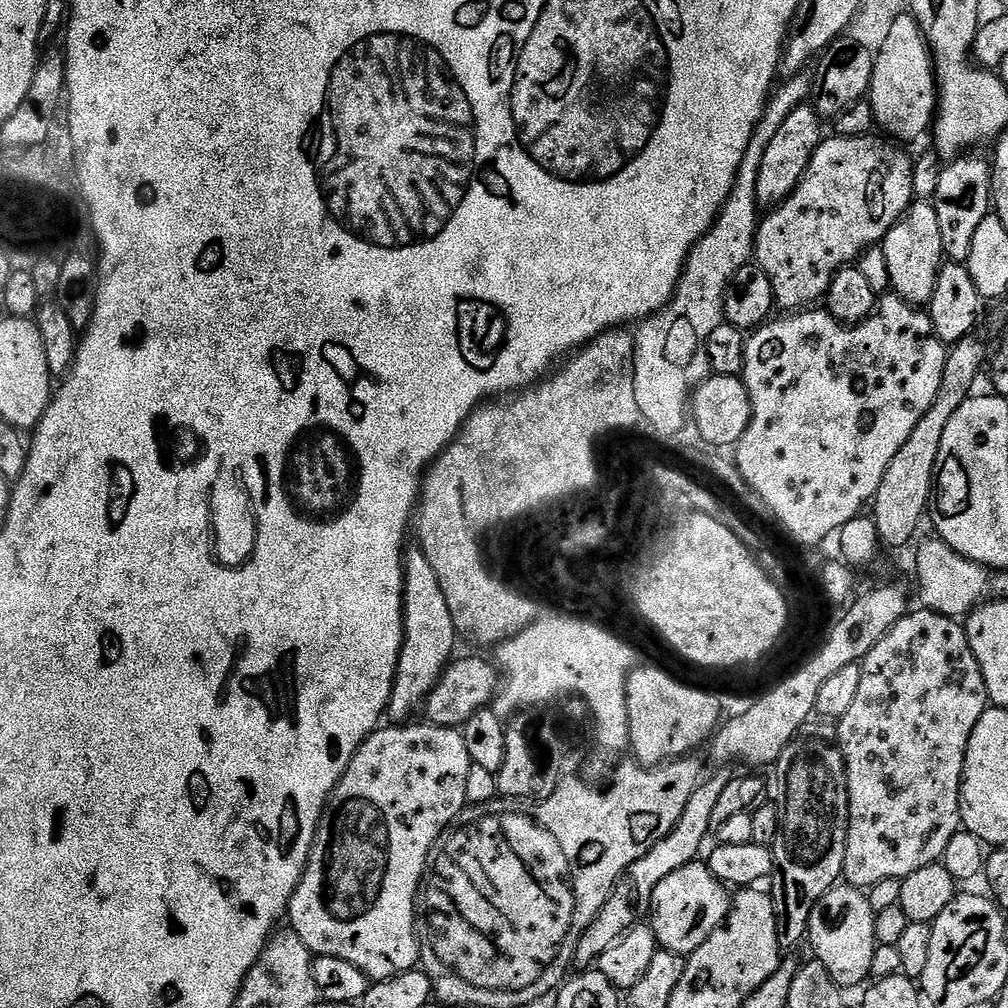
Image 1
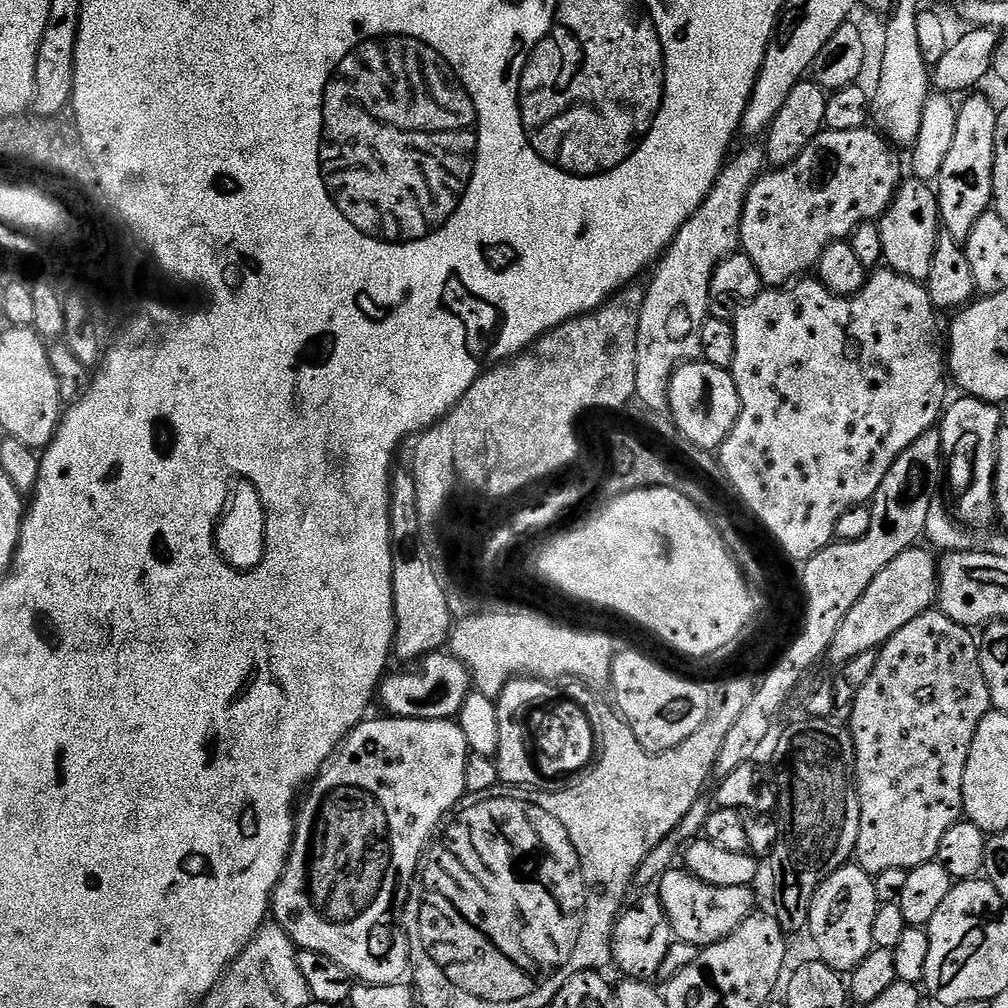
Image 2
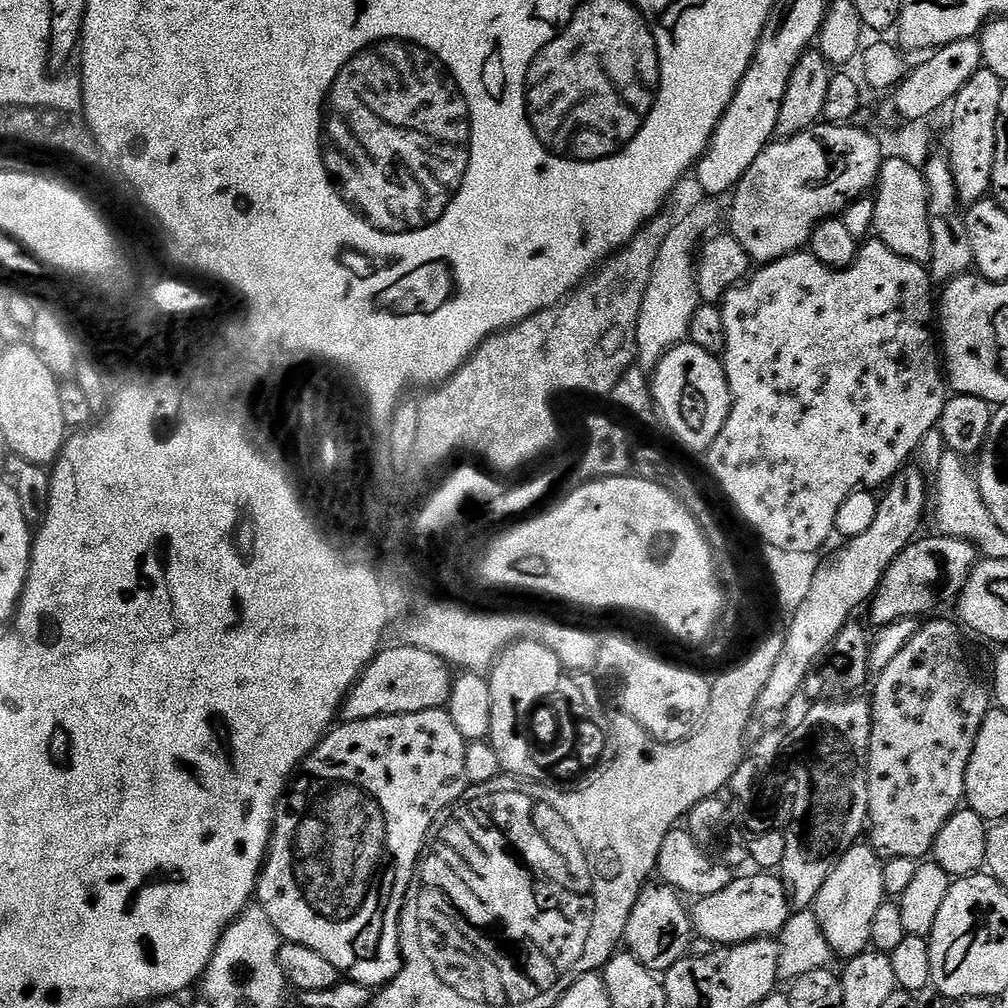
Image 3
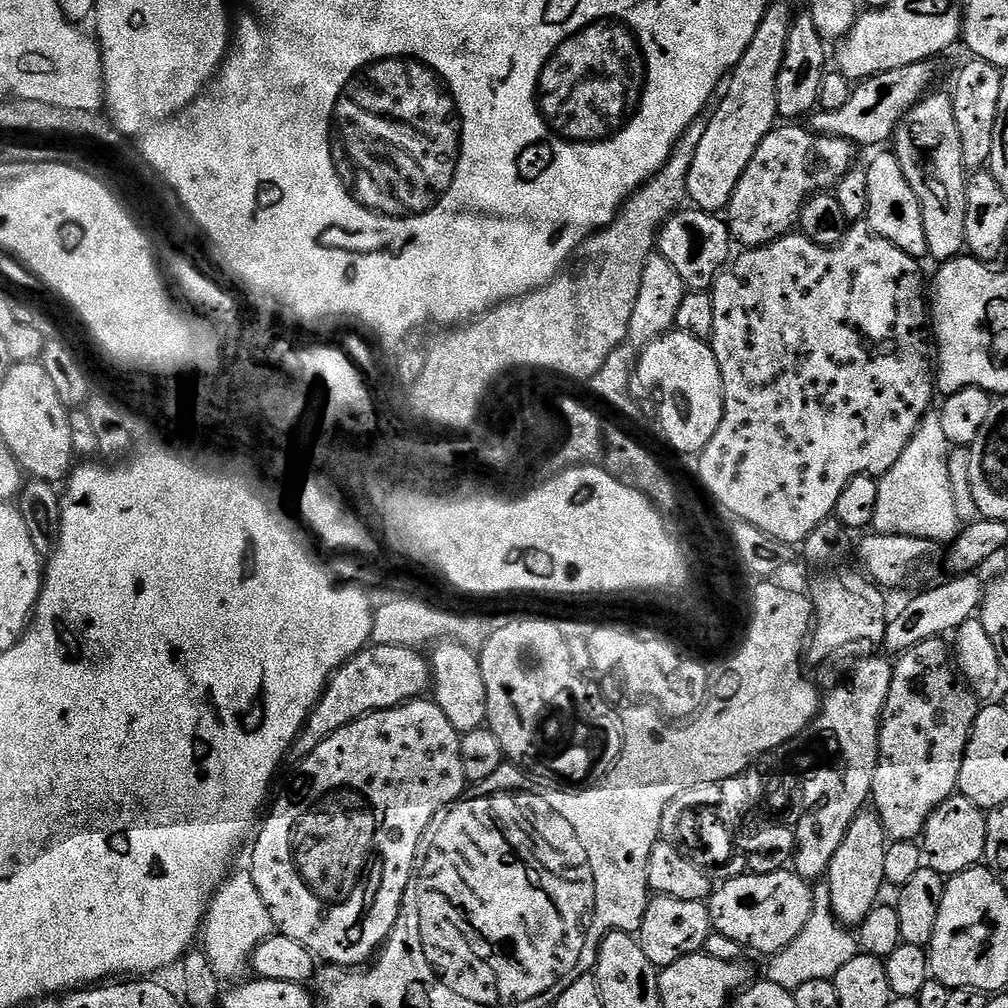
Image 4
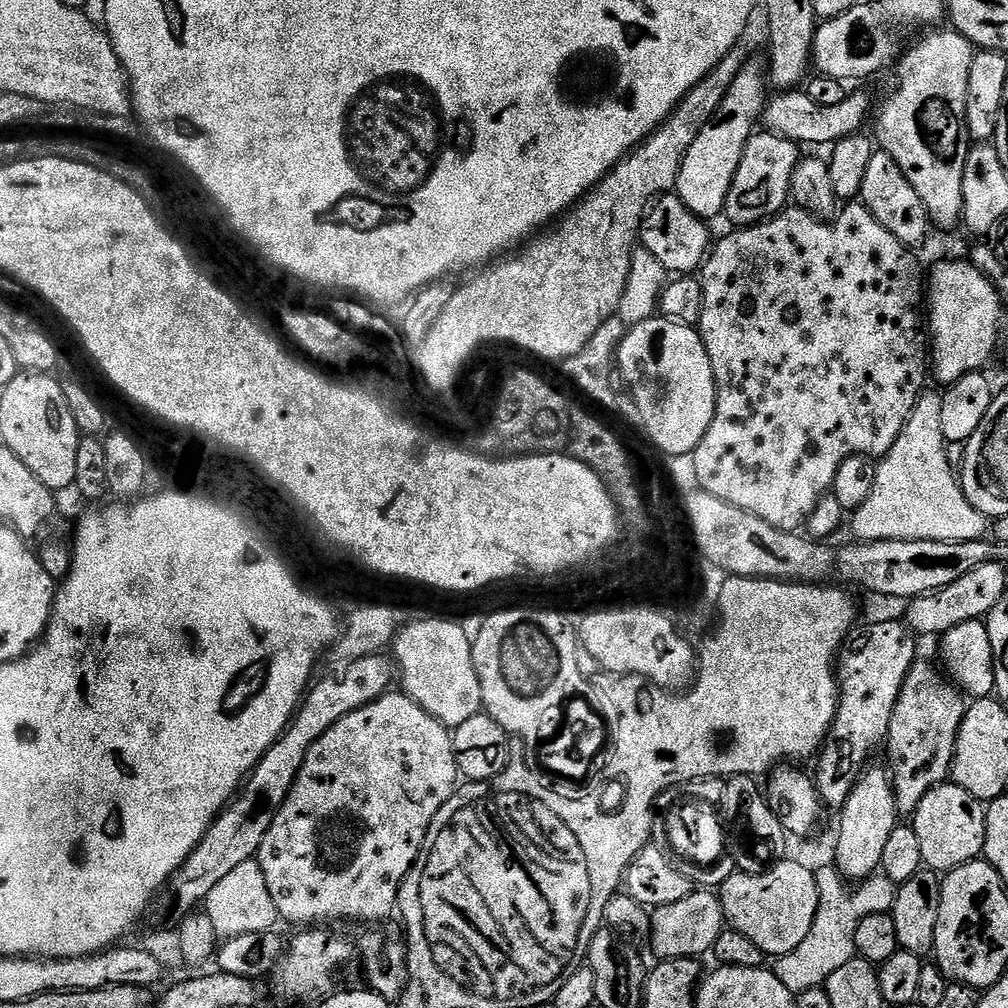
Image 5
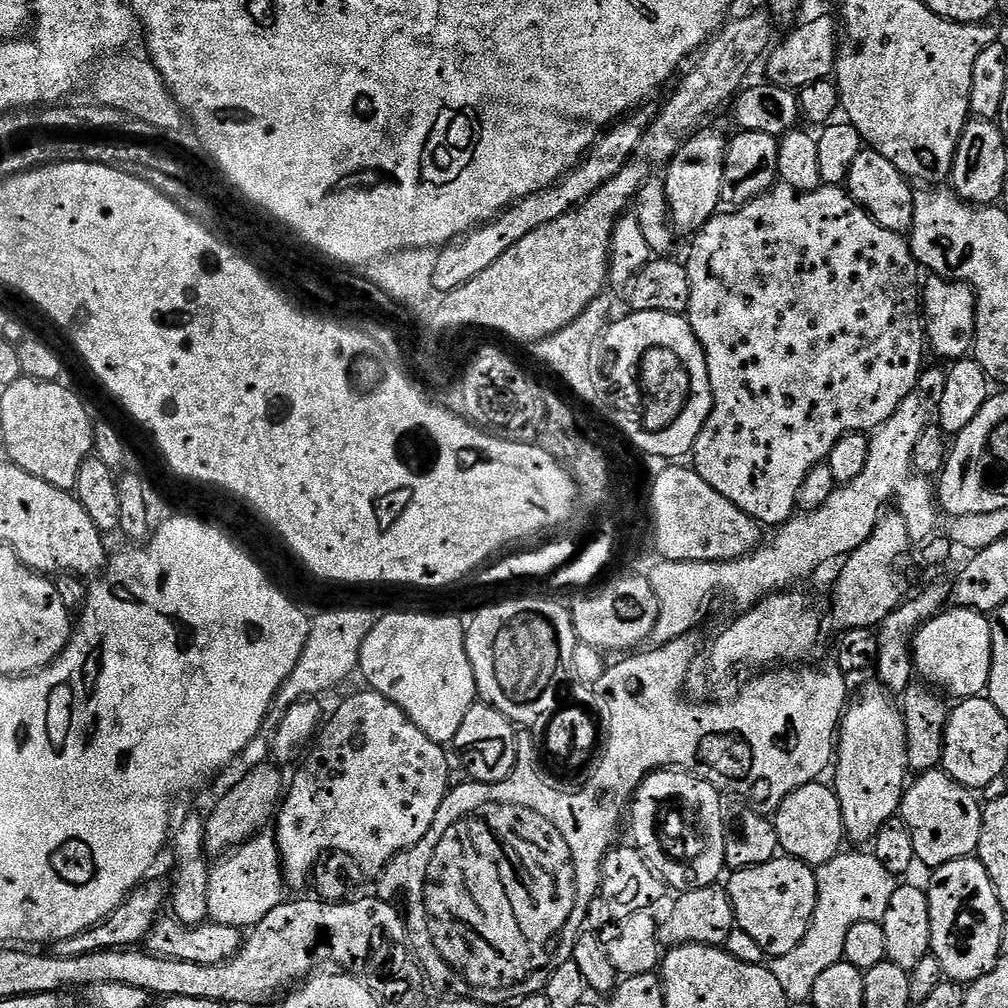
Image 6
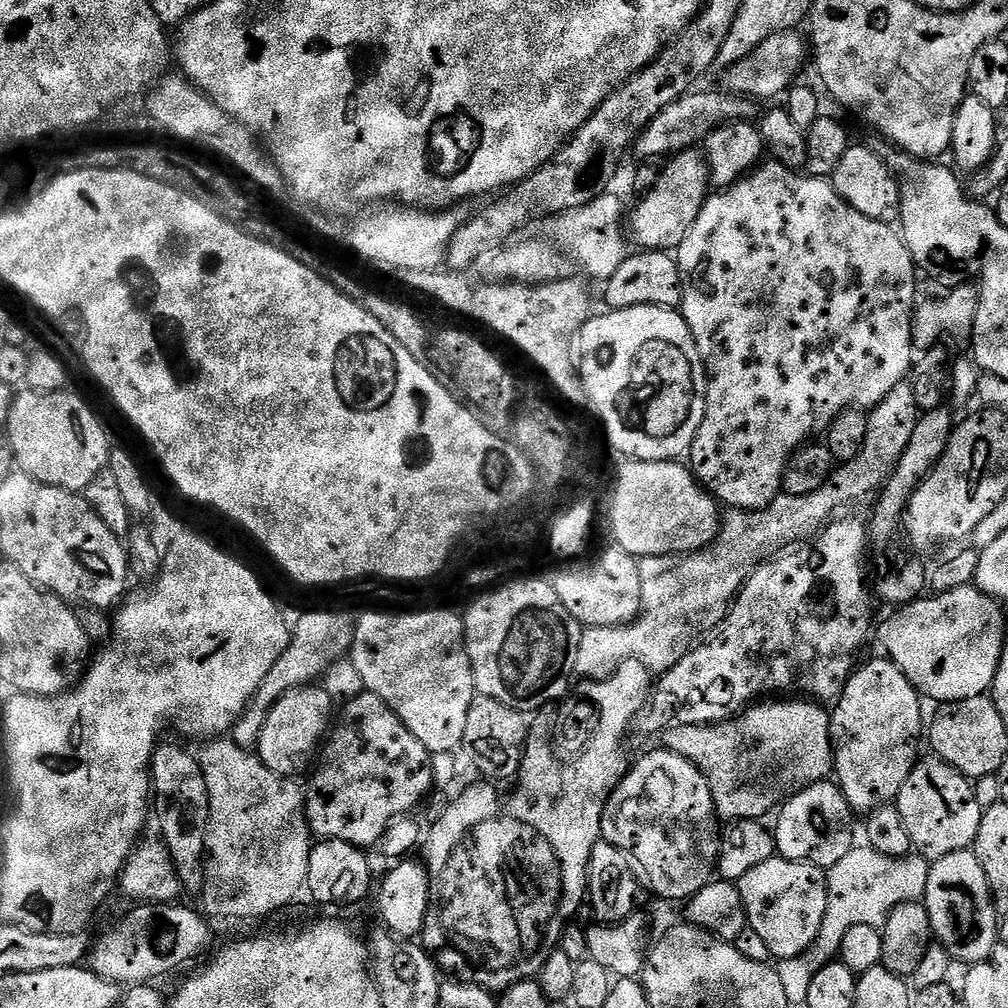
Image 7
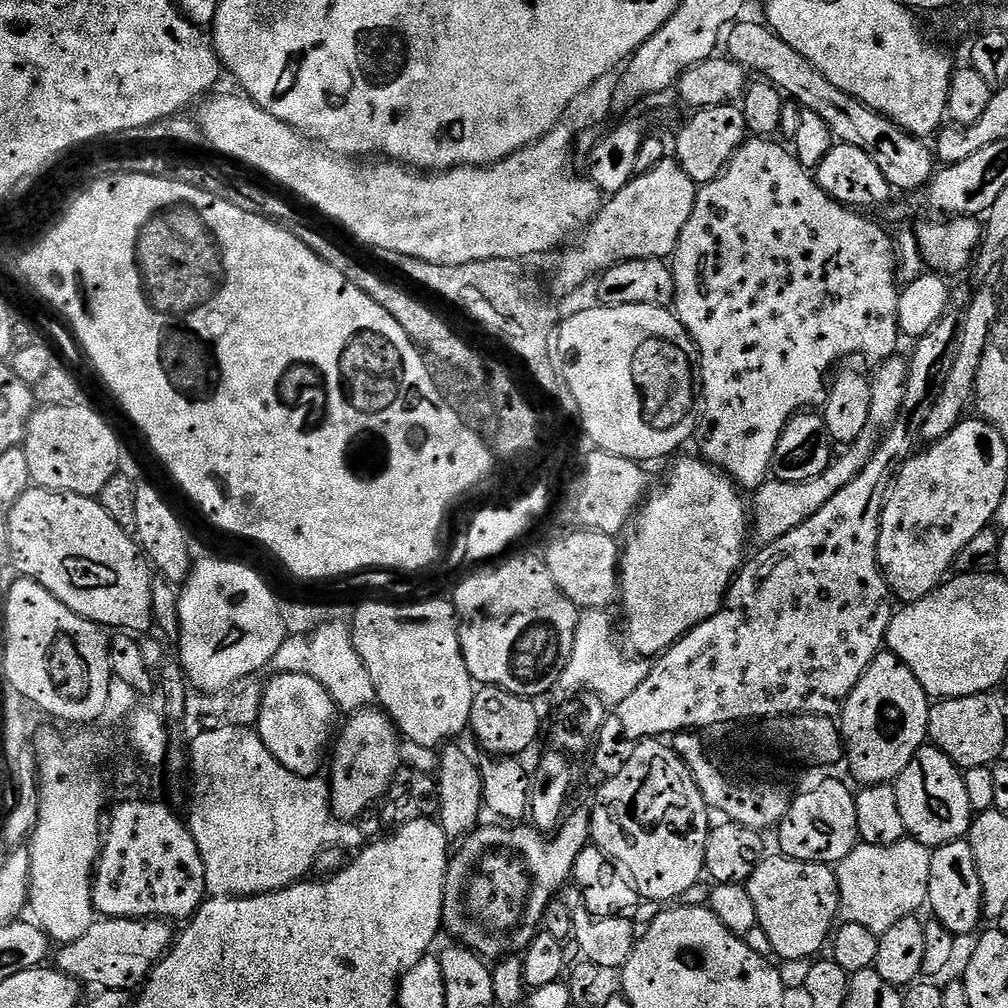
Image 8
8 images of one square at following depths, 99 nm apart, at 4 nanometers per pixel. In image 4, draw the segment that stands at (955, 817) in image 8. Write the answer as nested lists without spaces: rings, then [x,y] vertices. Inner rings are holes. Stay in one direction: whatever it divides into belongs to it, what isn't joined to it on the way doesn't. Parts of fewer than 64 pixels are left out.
[[[951,796],[934,810],[934,814],[930,814],[924,827],[922,847],[927,867],[945,878],[957,876],[967,868],[975,868],[984,860],[987,837],[987,815],[964,796]]]

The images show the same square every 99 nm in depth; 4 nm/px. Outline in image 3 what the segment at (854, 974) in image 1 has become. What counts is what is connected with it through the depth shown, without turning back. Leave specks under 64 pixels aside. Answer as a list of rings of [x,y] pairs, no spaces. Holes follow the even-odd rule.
[[[857,842],[836,863],[830,878],[822,882],[814,911],[822,926],[822,934],[826,934],[826,942],[830,942],[837,957],[851,958],[869,951],[872,942],[870,926],[874,926],[874,914],[878,914],[878,906],[886,902],[882,886],[883,869],[884,860],[873,850],[871,843]]]

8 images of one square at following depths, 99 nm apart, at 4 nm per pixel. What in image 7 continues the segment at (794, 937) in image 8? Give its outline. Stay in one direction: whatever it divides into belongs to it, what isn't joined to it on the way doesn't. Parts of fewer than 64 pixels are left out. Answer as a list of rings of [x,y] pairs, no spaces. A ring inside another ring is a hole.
[[[777,854],[762,862],[762,866],[754,866],[750,874],[740,879],[738,887],[748,915],[748,927],[764,939],[777,961],[802,954],[802,950],[818,938],[822,918],[826,918],[828,873],[825,869],[806,862],[786,860]]]

